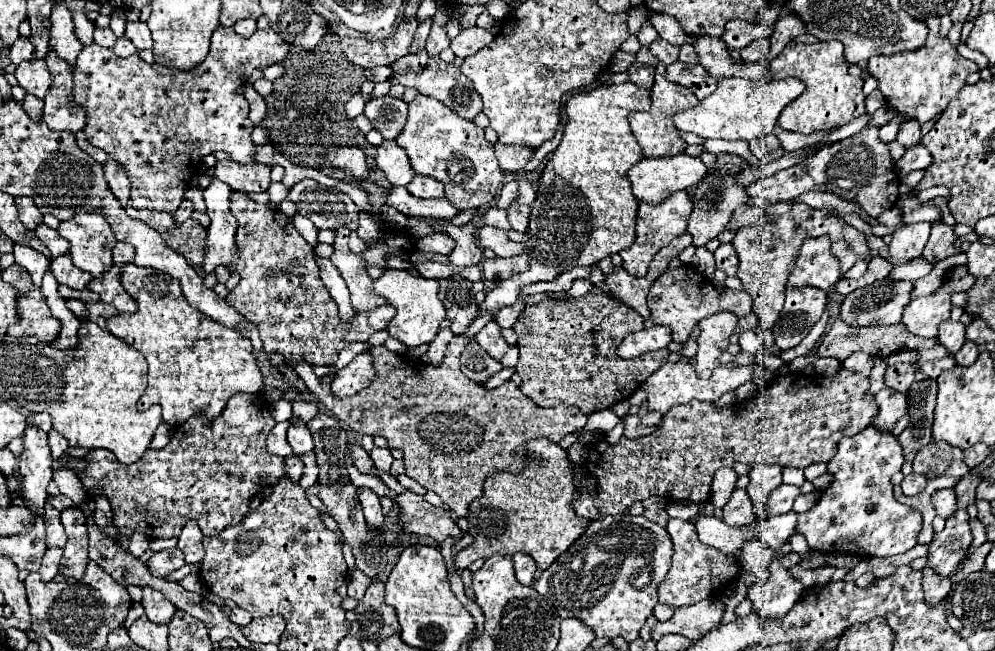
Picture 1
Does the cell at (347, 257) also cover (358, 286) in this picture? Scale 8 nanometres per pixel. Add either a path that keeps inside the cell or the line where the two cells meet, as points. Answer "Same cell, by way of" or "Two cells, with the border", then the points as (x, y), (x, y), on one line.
Same cell, by way of (352, 272)

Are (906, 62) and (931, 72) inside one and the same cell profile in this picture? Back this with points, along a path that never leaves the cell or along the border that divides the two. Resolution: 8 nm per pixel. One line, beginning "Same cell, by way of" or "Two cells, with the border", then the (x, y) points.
Same cell, by way of (922, 62)

